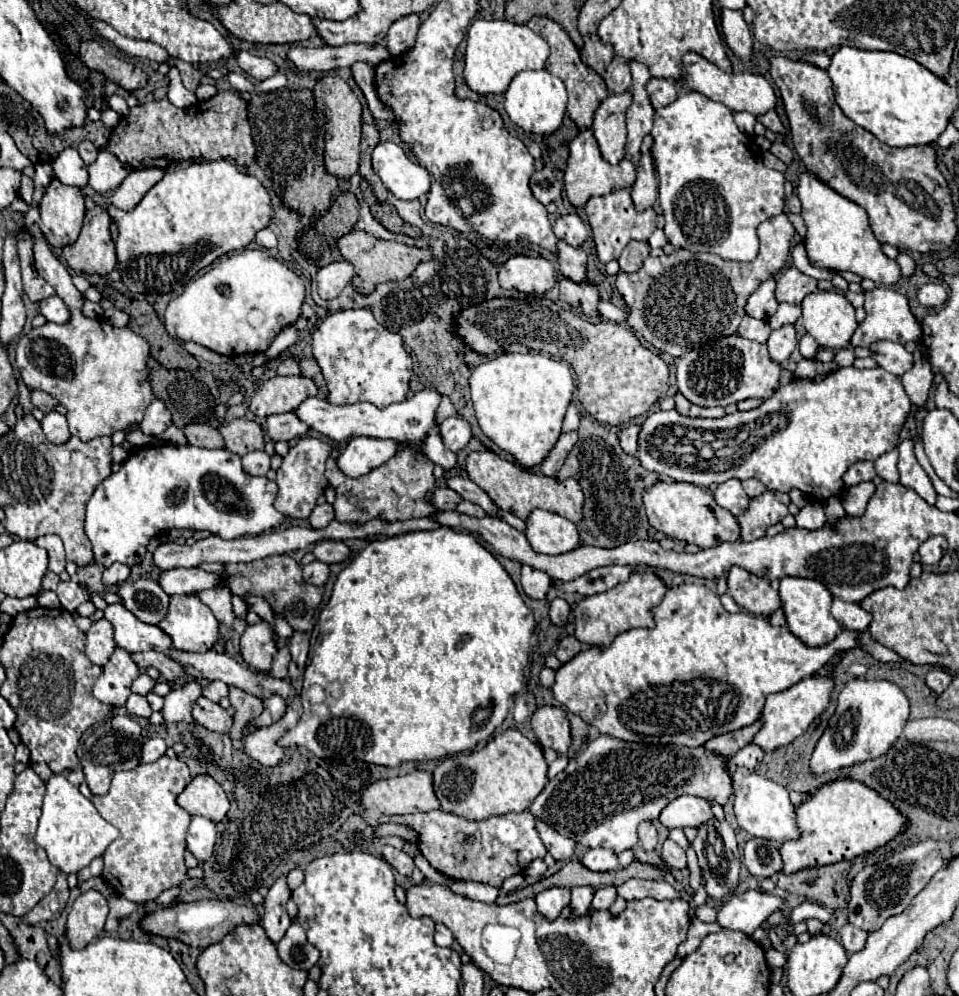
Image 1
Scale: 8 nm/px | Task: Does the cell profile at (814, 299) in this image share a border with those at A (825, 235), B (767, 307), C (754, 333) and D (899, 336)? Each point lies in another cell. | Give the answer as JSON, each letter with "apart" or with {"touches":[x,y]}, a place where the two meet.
{"A":"apart","B":"apart","C":"apart","D":{"touches":[853,334]}}

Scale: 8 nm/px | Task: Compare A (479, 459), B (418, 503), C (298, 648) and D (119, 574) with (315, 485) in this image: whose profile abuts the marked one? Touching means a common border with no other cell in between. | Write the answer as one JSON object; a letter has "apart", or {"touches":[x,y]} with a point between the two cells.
{"A":"apart","B":{"touches":[324,472]},"C":"apart","D":"apart"}

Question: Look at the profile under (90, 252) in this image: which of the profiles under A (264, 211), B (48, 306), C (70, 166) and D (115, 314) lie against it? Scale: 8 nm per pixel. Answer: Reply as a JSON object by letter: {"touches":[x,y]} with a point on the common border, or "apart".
{"A":{"touches":[116,253]},"B":"apart","C":"apart","D":"apart"}

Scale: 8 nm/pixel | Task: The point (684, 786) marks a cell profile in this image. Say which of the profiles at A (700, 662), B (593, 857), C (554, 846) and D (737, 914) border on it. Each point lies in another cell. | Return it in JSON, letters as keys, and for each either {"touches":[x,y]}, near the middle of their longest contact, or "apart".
{"A":{"touches":[649,743]},"B":{"touches":[605,848]},"C":{"touches":[557,830]},"D":"apart"}

